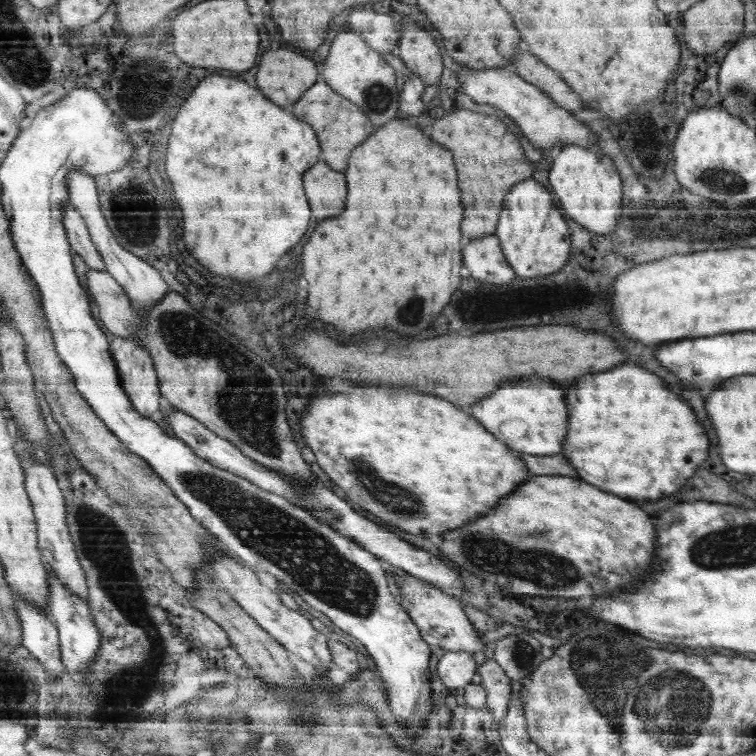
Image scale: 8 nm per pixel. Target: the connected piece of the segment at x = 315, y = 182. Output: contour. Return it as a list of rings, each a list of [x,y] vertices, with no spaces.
[[[320,160],[306,171],[306,196],[310,196],[310,204],[314,204],[318,222],[338,216],[344,210],[346,200],[344,174],[330,170],[330,166]]]

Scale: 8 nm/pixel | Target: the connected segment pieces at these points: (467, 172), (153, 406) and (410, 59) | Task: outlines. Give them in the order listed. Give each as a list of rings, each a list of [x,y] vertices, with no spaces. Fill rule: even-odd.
[[[448,109],[444,118],[432,125],[432,134],[438,144],[446,144],[454,156],[458,156],[458,176],[462,176],[462,200],[466,200],[466,224],[462,224],[464,234],[462,244],[474,238],[488,236],[497,230],[501,211],[504,210],[505,196],[510,189],[524,180],[532,178],[532,166],[520,150],[520,142],[506,130],[506,126],[492,118],[491,114],[472,112],[466,109]]]
[[[116,337],[110,348],[113,351],[113,359],[116,361],[117,371],[120,373],[121,383],[133,401],[133,407],[142,413],[142,416],[150,417],[160,406],[160,392],[158,392],[157,371],[153,365],[153,357],[141,347],[135,338]]]
[[[407,16],[397,21],[397,27],[400,30],[400,39],[395,51],[396,56],[425,80],[426,86],[438,87],[443,59],[435,39],[429,31],[418,26],[416,20],[411,20]]]

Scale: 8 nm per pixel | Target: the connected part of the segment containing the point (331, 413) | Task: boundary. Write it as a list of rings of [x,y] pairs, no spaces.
[[[374,386],[356,388],[352,394],[334,392],[318,396],[302,418],[302,434],[310,450],[316,454],[318,466],[334,483],[351,495],[348,490],[356,486],[356,496],[352,496],[354,504],[413,535],[430,537],[430,534],[442,534],[466,526],[496,508],[506,492],[514,492],[528,480],[524,461],[514,454],[514,450],[496,440],[472,416],[436,396],[414,396],[412,392]]]

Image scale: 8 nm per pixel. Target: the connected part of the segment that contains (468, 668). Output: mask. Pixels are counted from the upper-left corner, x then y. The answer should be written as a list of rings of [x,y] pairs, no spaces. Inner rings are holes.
[[[445,651],[437,664],[437,675],[448,688],[460,689],[471,683],[476,669],[472,653]]]

